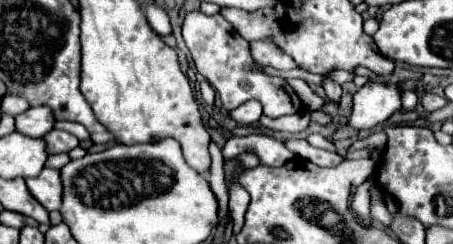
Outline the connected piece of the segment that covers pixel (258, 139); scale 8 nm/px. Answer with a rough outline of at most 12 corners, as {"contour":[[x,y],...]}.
{"contour":[[259,134],[233,136],[223,146],[229,160],[255,152],[265,166],[283,166],[283,142]]}

